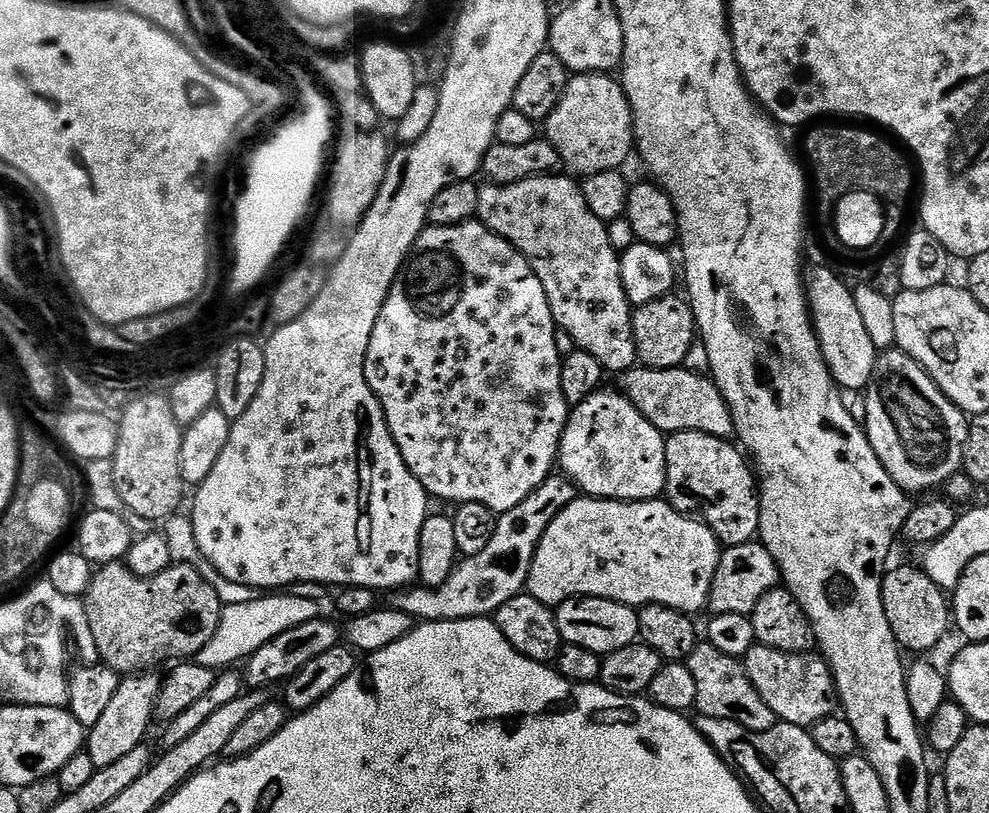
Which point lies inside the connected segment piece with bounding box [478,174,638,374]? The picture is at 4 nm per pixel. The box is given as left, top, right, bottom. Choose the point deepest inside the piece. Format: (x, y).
(547, 218)

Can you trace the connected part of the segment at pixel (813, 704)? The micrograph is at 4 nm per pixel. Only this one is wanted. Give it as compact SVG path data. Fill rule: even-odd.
M757 646L746 657L749 676L756 684L764 701L785 724L796 724L811 729L829 719L838 708L838 689L831 664L820 654L783 652L777 648Z

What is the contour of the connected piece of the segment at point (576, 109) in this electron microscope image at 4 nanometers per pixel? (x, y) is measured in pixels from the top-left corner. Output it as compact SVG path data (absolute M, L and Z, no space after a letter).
M576 74L571 77L568 84L568 89L564 93L563 99L560 100L560 105L555 109L555 111L548 116L546 121L546 127L548 127L548 132L546 132L546 139L550 141L553 146L555 146L560 151L561 159L565 165L569 164L573 168L571 171L584 172L585 177L596 176L599 172L614 172L623 169L624 163L628 160L628 155L633 155L634 152L634 129L632 126L632 108L628 105L628 95L624 93L624 85L619 79L613 78L608 74Z

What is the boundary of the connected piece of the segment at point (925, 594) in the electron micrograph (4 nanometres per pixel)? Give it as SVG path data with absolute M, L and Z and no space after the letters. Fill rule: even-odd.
M923 567L894 568L885 571L882 586L886 622L890 622L890 630L894 630L894 638L901 649L928 654L924 652L930 651L947 634L948 624L950 628L949 597L931 580Z

